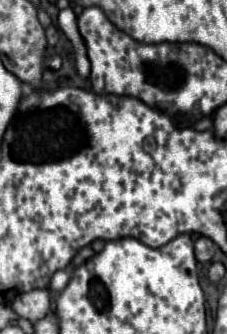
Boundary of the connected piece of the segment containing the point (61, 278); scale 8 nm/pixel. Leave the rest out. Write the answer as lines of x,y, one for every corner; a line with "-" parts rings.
58,270
58,272
52,276
52,280
50,280
50,290
54,290
54,292
64,290
66,284
68,284
68,280
70,280
68,270

